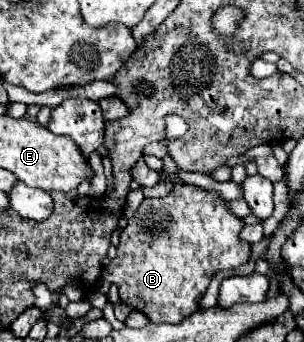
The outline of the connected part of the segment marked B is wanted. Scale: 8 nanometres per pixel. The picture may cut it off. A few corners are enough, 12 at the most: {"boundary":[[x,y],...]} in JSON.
{"boundary":[[173,183],[129,219],[103,279],[151,323],[249,261],[243,219]]}

